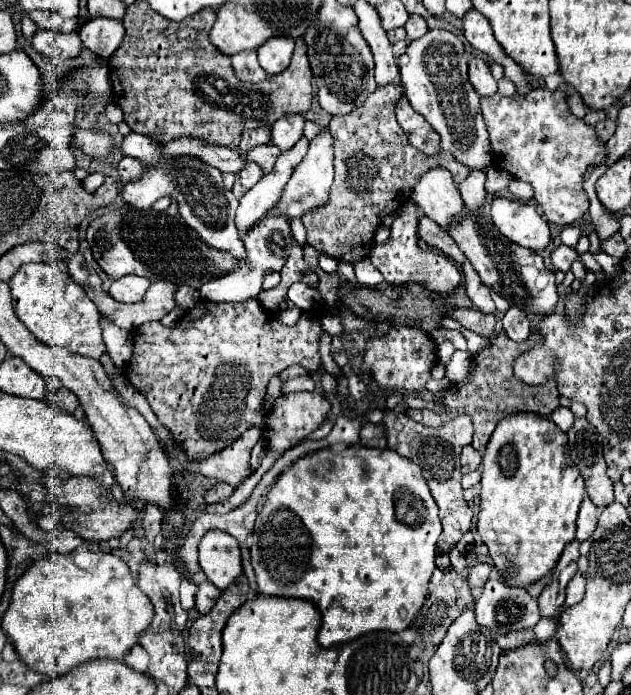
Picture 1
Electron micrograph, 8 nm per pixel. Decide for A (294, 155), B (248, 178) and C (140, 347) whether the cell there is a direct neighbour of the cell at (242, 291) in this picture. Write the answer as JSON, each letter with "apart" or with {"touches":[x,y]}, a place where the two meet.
{"A":{"touches":[254,225]},"B":"apart","C":{"touches":[228,301]}}

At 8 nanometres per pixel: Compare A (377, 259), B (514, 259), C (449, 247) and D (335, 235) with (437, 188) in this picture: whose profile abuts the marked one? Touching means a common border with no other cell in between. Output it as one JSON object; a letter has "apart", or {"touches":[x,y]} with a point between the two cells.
{"A":{"touches":[418,205]},"B":{"touches":[455,218]},"C":{"touches":[435,222]},"D":{"touches":[427,171]}}

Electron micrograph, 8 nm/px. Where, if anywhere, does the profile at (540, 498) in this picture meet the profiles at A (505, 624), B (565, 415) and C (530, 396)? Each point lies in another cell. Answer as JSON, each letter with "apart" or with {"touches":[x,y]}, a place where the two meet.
{"A":{"touches":[512,586]},"B":{"touches":[557,425]},"C":{"touches":[511,415]}}

